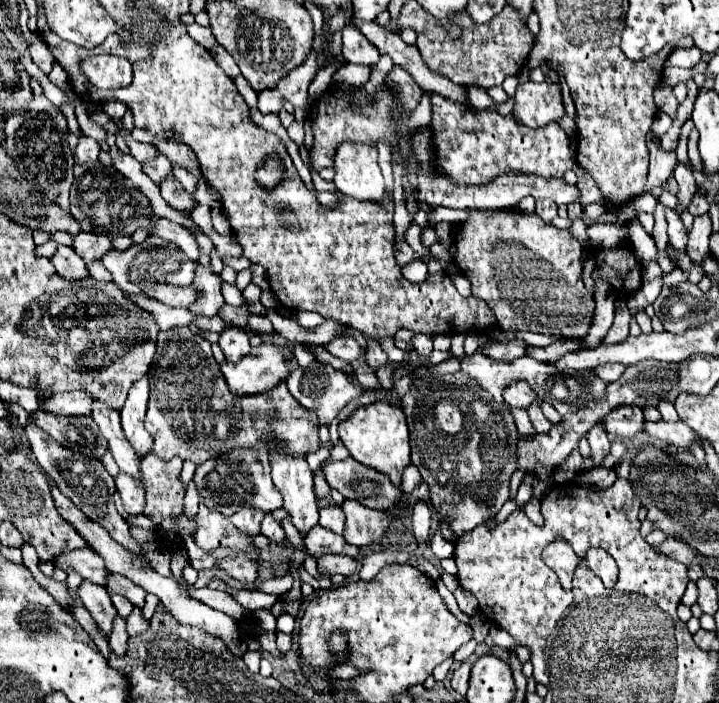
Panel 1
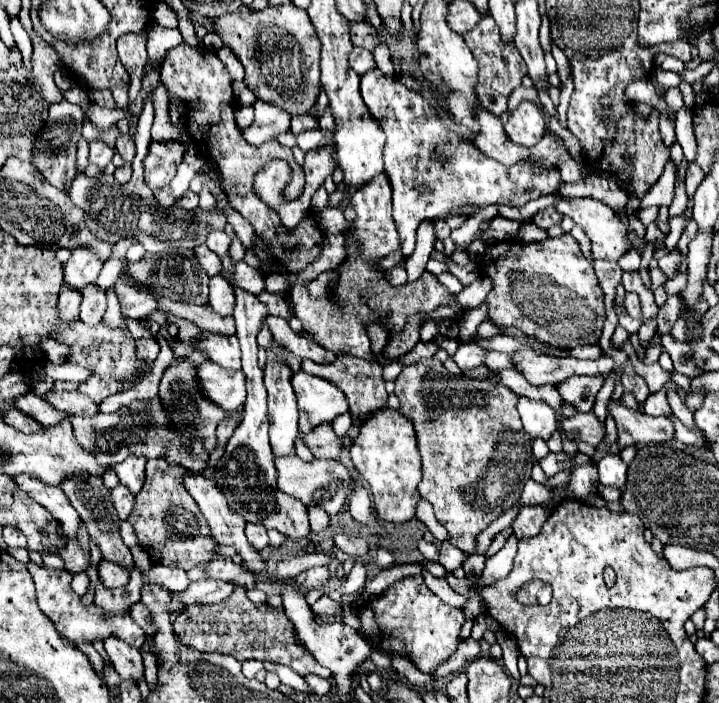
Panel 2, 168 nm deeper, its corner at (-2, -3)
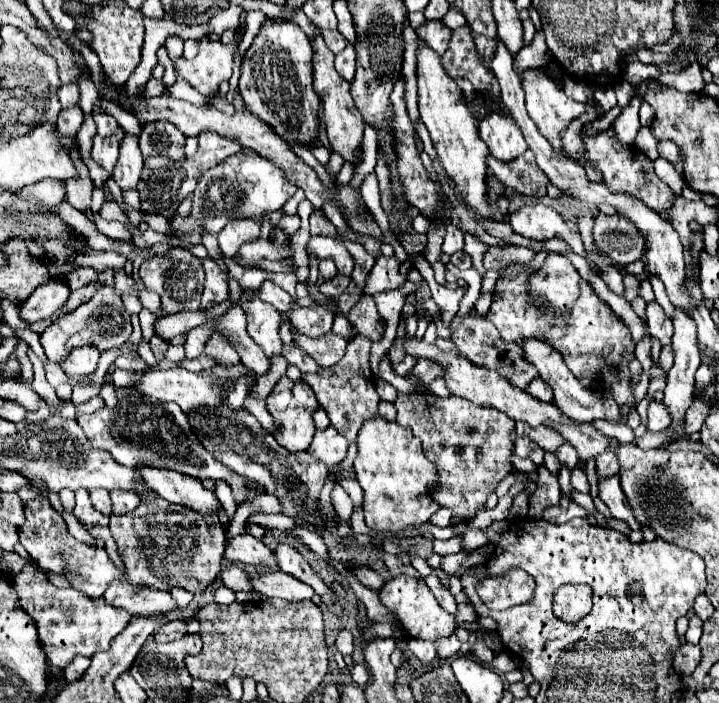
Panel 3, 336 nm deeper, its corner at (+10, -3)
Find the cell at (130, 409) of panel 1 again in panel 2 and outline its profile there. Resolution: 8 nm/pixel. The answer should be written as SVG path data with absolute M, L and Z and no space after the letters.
M134 456L114 466L114 472L120 478L120 484L124 484L134 496L140 492L144 484L144 466L146 466L146 458L134 458Z

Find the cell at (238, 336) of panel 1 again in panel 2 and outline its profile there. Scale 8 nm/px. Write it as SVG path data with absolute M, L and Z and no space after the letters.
M202 332L202 340L196 348L204 350L210 362L216 362L228 370L240 370L240 346L236 336L216 336Z

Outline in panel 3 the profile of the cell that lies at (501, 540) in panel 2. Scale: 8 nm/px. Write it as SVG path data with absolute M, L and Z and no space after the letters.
M460 550L460 552L456 552L456 554L450 554L450 556L446 556L446 558L442 560L442 566L440 566L440 568L444 568L448 574L450 574L450 572L454 574L456 570L462 568L462 562L468 560L474 552L476 552L476 550L470 550L470 552L462 552L462 550Z

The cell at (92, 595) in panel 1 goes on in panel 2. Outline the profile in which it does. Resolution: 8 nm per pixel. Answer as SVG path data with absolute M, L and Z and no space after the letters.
M116 638L104 640L104 648L106 648L120 680L130 680L134 684L140 684L140 680L144 680L144 664L142 664L140 650L128 646Z

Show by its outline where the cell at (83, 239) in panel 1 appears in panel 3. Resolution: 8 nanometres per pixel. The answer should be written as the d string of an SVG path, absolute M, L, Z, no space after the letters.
M50 280L38 286L32 296L20 306L20 316L28 322L50 318L70 298L70 286L64 280Z

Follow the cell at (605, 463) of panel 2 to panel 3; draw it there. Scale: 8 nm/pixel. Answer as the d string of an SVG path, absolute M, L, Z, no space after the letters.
M598 476L598 490L600 490L602 502L610 508L610 512L612 512L614 518L628 522L632 530L638 530L638 528L640 528L640 526L636 524L634 514L632 514L632 510L630 510L630 504L626 502L626 496L624 496L624 492L622 492L622 488L620 488L618 476L606 476L606 478L600 478L600 476Z

